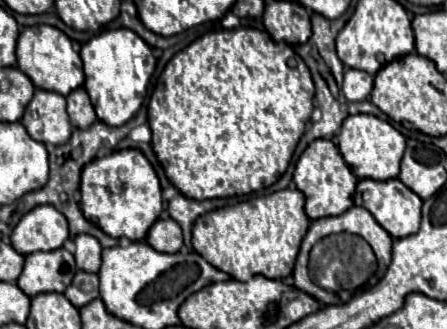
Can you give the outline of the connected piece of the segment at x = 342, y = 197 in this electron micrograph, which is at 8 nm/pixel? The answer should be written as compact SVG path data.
M315 140L305 148L305 152L301 154L295 166L293 182L305 194L305 212L311 220L343 214L345 210L353 206L353 192L357 186L357 176L345 164L341 152L331 140Z

